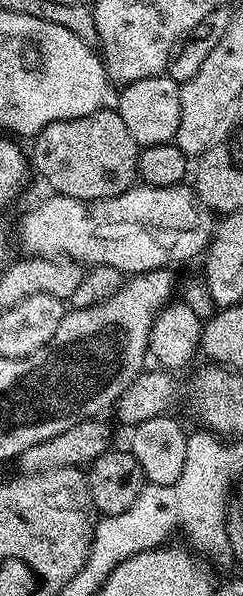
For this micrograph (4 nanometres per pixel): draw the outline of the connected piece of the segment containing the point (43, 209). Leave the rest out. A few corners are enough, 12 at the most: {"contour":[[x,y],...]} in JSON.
{"contour":[[190,185],[87,201],[47,194],[27,256],[133,277],[203,254],[216,230]]}

